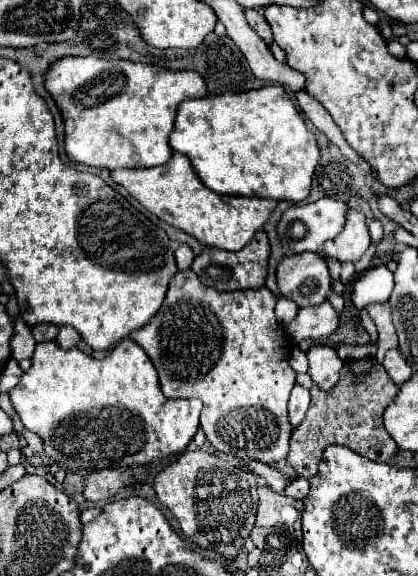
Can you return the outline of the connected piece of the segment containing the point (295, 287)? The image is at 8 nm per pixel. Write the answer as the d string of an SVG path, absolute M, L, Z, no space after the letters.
M320 254L286 256L276 268L276 284L284 298L294 300L300 308L316 306L326 300L332 278L326 260Z

